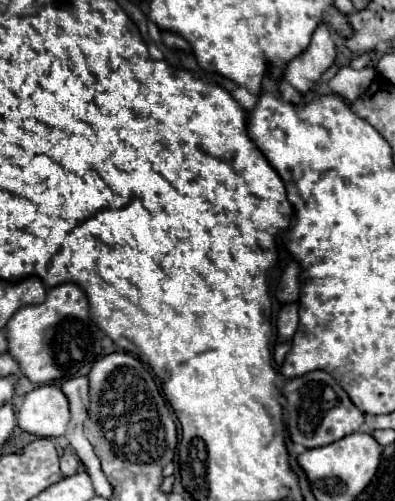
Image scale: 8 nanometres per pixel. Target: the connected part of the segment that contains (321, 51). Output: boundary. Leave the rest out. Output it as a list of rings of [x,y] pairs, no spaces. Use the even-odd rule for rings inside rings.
[[[320,25],[312,35],[310,47],[286,65],[284,79],[296,91],[308,97],[312,87],[322,77],[322,73],[334,63],[334,57],[336,57],[336,43],[332,39],[332,33],[326,25]]]

